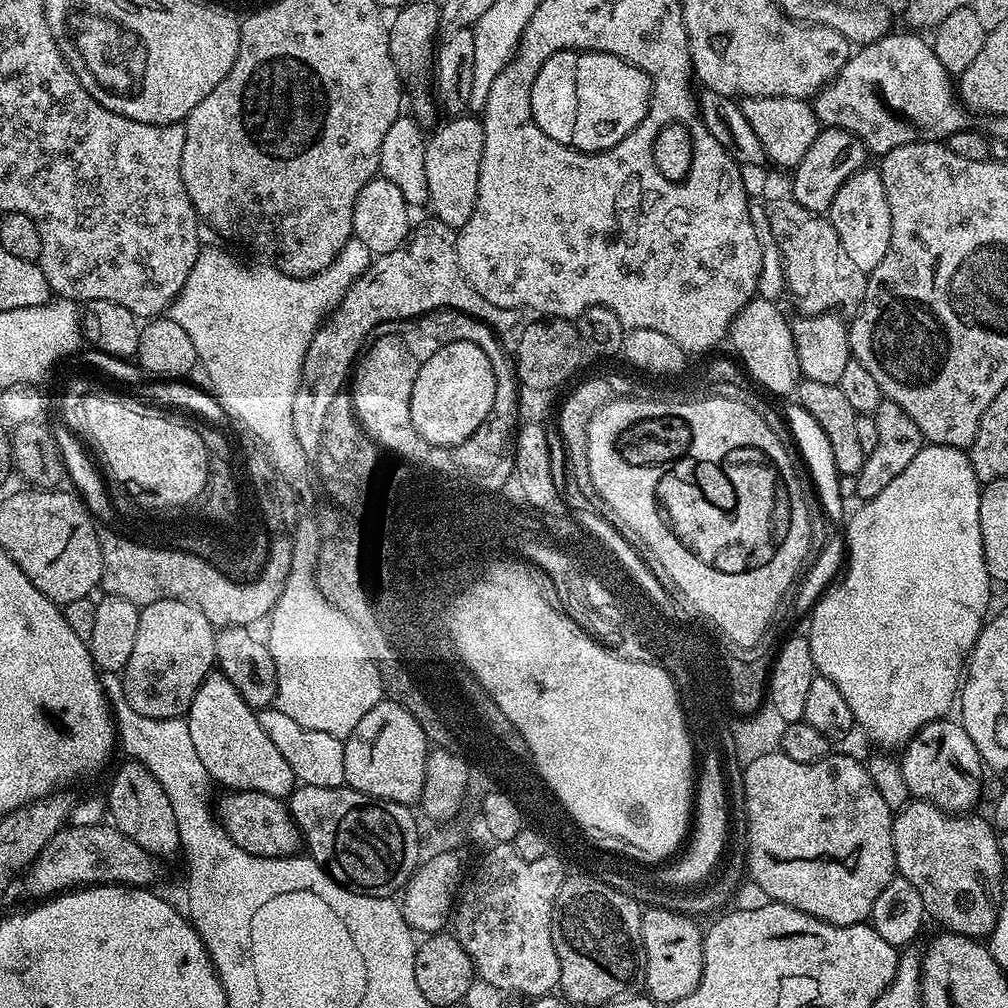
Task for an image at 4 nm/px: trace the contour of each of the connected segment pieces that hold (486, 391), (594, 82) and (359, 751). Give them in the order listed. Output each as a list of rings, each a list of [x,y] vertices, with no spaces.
[[[450,342],[450,346],[442,346],[438,354],[430,354],[416,369],[414,390],[410,394],[410,418],[414,430],[425,443],[438,448],[453,449],[467,440],[475,432],[485,427],[492,414],[496,379],[490,366],[490,358],[474,342]]]
[[[583,51],[578,55],[576,74],[576,124],[573,147],[580,152],[598,153],[613,148],[641,124],[652,102],[651,73],[608,52]]]
[[[391,698],[381,699],[343,741],[347,787],[374,798],[415,805],[423,794],[430,741],[410,710]]]

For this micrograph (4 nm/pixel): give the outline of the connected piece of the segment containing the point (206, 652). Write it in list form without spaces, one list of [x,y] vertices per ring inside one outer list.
[[[159,600],[143,605],[134,651],[122,673],[124,696],[130,706],[151,720],[183,717],[194,702],[198,686],[217,663],[217,633],[206,614],[185,600]]]

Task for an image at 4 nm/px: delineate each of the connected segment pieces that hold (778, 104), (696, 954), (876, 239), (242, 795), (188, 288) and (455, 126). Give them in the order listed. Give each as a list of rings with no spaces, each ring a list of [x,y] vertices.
[[[757,96],[741,99],[739,105],[742,114],[746,114],[746,122],[750,122],[752,134],[758,138],[762,152],[780,170],[794,170],[798,162],[806,158],[806,150],[810,150],[822,127],[816,117],[815,107],[808,100],[785,96]]]
[[[652,906],[650,913],[651,916],[648,916],[645,924],[644,934],[646,938],[646,986],[648,987],[648,995],[661,1005],[671,1006],[674,1002],[686,998],[686,994],[694,994],[694,990],[702,978],[702,970],[704,969],[704,932],[702,928],[695,924],[694,921],[696,920],[683,911],[673,910],[668,906],[665,906],[665,908]]]
[[[865,166],[856,172],[834,194],[834,202],[828,207],[826,213],[828,220],[833,224],[834,230],[838,232],[842,247],[846,249],[847,255],[851,257],[860,270],[869,273],[886,258],[886,250],[890,250],[890,202],[886,202],[886,186],[882,186],[882,178],[875,167]]]
[[[228,790],[223,793],[220,805],[215,805],[216,819],[230,834],[232,841],[246,854],[255,856],[295,856],[301,851],[302,837],[300,828],[294,822],[292,811],[279,796],[261,792],[237,792]]]
[[[352,237],[339,252],[338,258],[318,275],[298,277],[286,275],[271,265],[264,268],[247,268],[231,260],[216,248],[205,247],[198,254],[186,282],[169,308],[169,319],[178,322],[194,345],[200,370],[206,374],[207,389],[213,398],[219,399],[225,415],[240,426],[260,426],[260,453],[263,463],[275,460],[276,455],[298,458],[305,455],[318,462],[326,462],[332,456],[340,456],[340,450],[366,450],[364,433],[351,405],[332,404],[331,410],[319,427],[318,440],[308,440],[300,426],[302,417],[294,412],[294,395],[300,385],[301,367],[313,335],[333,309],[340,304],[346,290],[365,272],[372,261],[372,253],[362,240]]]
[[[475,115],[445,119],[445,124],[426,140],[426,186],[431,215],[453,230],[470,222],[478,202],[478,170],[482,170],[484,126]]]

